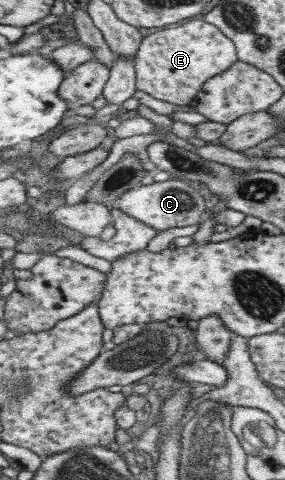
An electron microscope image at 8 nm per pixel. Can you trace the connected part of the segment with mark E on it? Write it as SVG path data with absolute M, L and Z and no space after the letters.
M191 18L142 38L134 58L137 90L178 106L193 104L203 84L238 61L234 42L217 26Z

